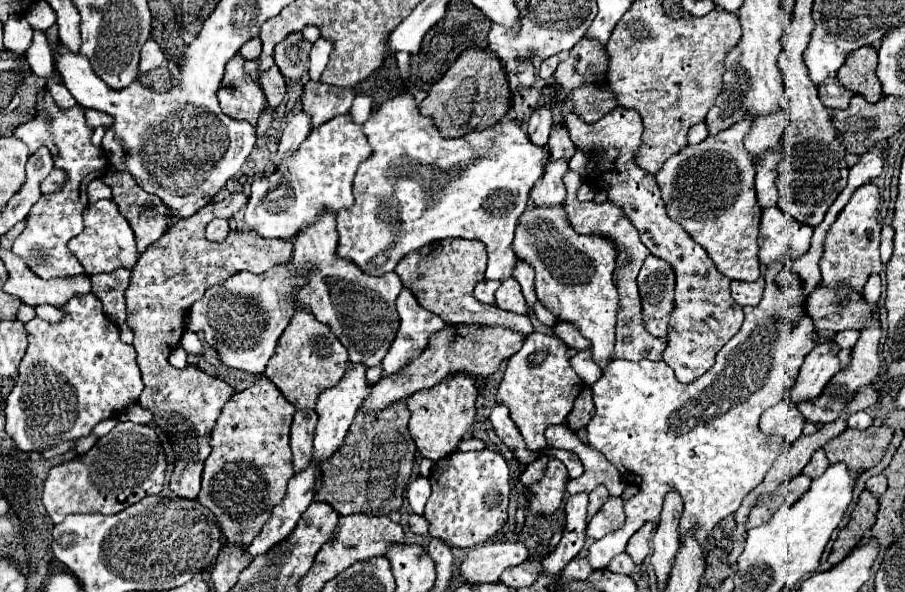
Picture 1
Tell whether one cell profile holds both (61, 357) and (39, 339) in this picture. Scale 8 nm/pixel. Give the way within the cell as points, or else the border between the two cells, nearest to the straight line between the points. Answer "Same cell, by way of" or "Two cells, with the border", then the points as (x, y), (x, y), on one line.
Same cell, by way of (50, 348)

